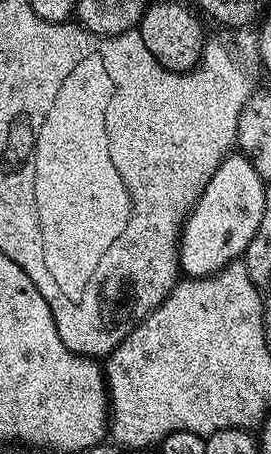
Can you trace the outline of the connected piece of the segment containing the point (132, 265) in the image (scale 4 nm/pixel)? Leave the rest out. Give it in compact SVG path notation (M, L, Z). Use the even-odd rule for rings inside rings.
M137 31L122 33L119 37L103 40L99 45L102 46L97 46L96 51L104 59L104 67L114 84L114 94L108 103L108 115L106 116L108 151L110 152L112 163L116 167L116 171L120 171L120 179L124 179L124 187L130 192L130 218L128 219L128 227L124 227L120 239L116 239L116 243L110 248L110 252L106 254L106 257L100 259L100 263L96 266L94 282L86 288L84 299L79 299L78 305L70 305L70 301L66 301L66 297L62 297L62 293L54 293L54 285L42 285L38 289L50 305L50 310L56 323L56 331L60 331L60 339L64 339L64 347L68 347L80 357L91 359L105 358L153 309L160 307L160 303L164 303L164 299L174 290L174 286L178 284L180 280L178 239L182 235L182 224L185 223L186 218L194 210L194 204L200 199L204 187L208 187L208 179L212 179L212 175L216 175L216 167L220 167L222 160L231 156L238 139L240 113L244 111L244 105L248 103L252 92L250 77L246 74L245 67L230 54L228 46L221 45L218 41L207 40L205 42L201 61L194 68L188 70L187 73L174 73L171 69L164 68L154 58L152 51L148 51L148 47L144 47L144 39Z

